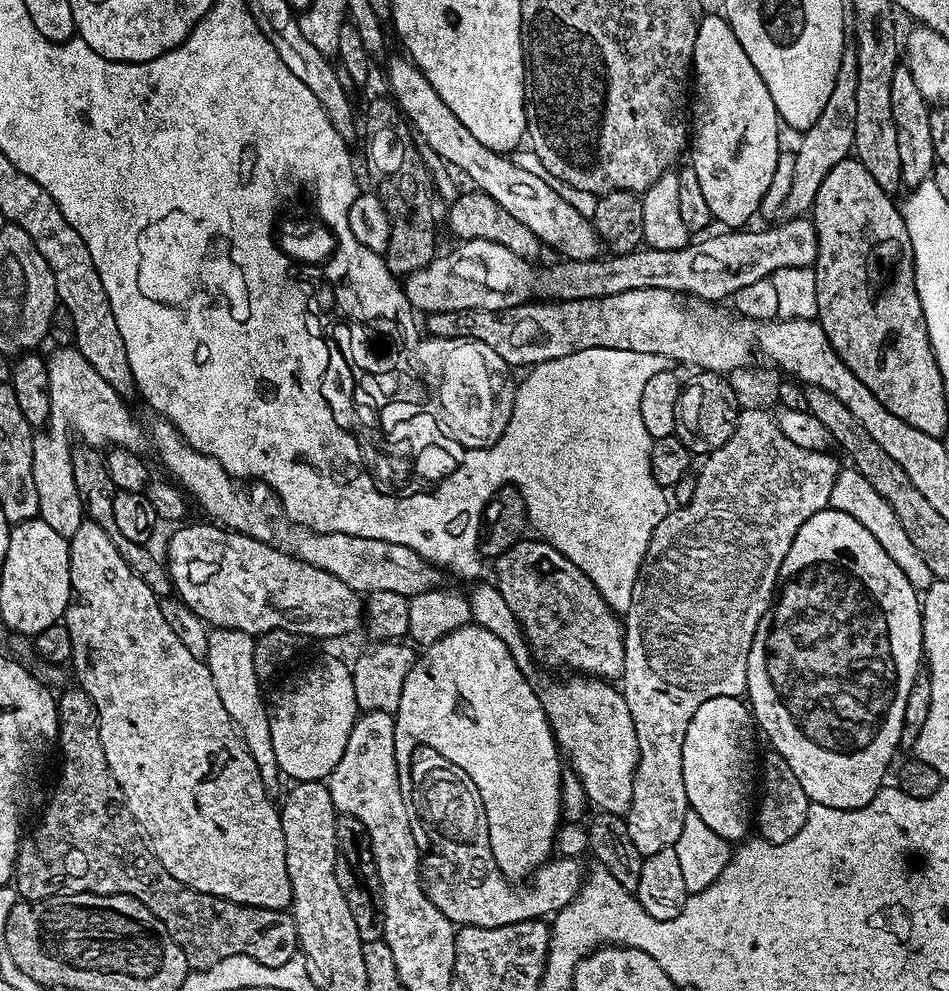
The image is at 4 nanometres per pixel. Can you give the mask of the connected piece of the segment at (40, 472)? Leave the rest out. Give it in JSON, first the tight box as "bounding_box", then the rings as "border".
{"bounding_box":[32,346,148,538],"border":[[[60,346],[55,349],[56,353],[53,356],[47,357],[48,361],[48,377],[50,378],[50,418],[48,419],[46,430],[41,431],[39,435],[32,441],[32,449],[34,450],[34,486],[38,489],[38,510],[40,511],[39,519],[46,522],[46,526],[51,526],[57,534],[62,534],[71,538],[74,530],[78,530],[78,526],[86,519],[84,510],[84,503],[80,500],[78,494],[78,486],[74,486],[74,470],[72,469],[72,450],[74,447],[74,439],[72,440],[72,432],[77,432],[80,435],[79,439],[83,443],[93,446],[115,446],[117,448],[131,448],[133,450],[140,450],[140,447],[147,442],[148,436],[144,433],[142,425],[136,421],[134,413],[128,409],[129,401],[125,397],[118,394],[118,390],[114,390],[114,386],[110,386],[110,382],[106,382],[106,378],[102,378],[102,374],[98,374],[98,370],[94,370],[94,366],[90,366],[90,362],[86,362],[86,358],[82,358],[82,354],[75,346]]]}

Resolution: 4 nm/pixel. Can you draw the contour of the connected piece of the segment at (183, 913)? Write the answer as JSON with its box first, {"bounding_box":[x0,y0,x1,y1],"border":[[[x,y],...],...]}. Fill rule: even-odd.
{"bounding_box":[14,686,298,970],"border":[[[73,686],[73,688],[66,689],[64,693],[59,693],[56,702],[56,717],[60,723],[58,729],[58,749],[60,748],[61,754],[64,755],[64,765],[60,768],[60,781],[57,782],[56,789],[53,790],[52,797],[49,798],[48,805],[44,808],[44,817],[41,818],[40,825],[33,830],[32,837],[29,840],[27,837],[21,843],[20,853],[16,856],[14,887],[17,893],[25,900],[45,900],[48,896],[70,892],[93,892],[99,896],[133,896],[135,900],[145,904],[161,920],[166,926],[166,930],[174,938],[174,942],[178,942],[178,946],[182,946],[182,950],[188,955],[188,967],[192,970],[209,968],[214,966],[214,962],[222,962],[226,958],[234,958],[235,956],[249,956],[258,962],[262,962],[262,966],[274,966],[275,968],[293,960],[298,952],[298,941],[296,939],[296,923],[291,911],[278,908],[252,908],[248,904],[230,902],[217,896],[195,892],[194,889],[187,888],[182,882],[175,880],[162,866],[162,862],[158,862],[158,858],[153,854],[151,848],[148,847],[145,837],[140,831],[140,825],[136,823],[135,818],[124,807],[124,795],[114,778],[114,774],[110,774],[110,766],[106,762],[106,750],[102,750],[100,715],[97,714],[94,702],[85,694],[83,688]]]}

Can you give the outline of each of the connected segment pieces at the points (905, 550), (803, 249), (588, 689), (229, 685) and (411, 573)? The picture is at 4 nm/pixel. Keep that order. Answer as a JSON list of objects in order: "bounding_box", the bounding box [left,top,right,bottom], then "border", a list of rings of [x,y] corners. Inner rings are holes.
[{"bounding_box":[830,467,930,594],"border":[[[841,467],[838,478],[834,482],[834,490],[830,490],[830,506],[834,510],[838,510],[842,514],[850,514],[850,518],[862,522],[862,526],[866,526],[866,530],[870,530],[870,534],[874,534],[874,538],[878,538],[881,546],[892,556],[892,561],[899,566],[902,574],[906,574],[910,586],[914,586],[917,593],[920,594],[927,590],[930,573],[926,562],[922,562],[918,550],[914,550],[910,538],[906,538],[906,530],[902,530],[894,510],[890,510],[890,506],[886,506],[886,502],[878,493],[866,490],[862,474],[858,474],[855,468]]]},{"bounding_box":[402,218,816,314],"border":[[[797,218],[795,220],[784,220],[783,222],[780,222],[780,225],[777,226],[777,228],[764,228],[761,230],[761,232],[748,232],[749,230],[720,230],[720,233],[717,234],[717,236],[708,236],[705,235],[703,238],[705,240],[700,240],[697,242],[689,242],[688,245],[685,248],[667,248],[666,250],[654,250],[653,248],[647,247],[647,246],[641,246],[636,249],[635,252],[627,252],[626,254],[622,254],[621,256],[617,256],[615,254],[609,255],[607,258],[609,260],[604,260],[605,258],[597,258],[595,260],[569,260],[567,258],[561,259],[559,262],[561,264],[552,264],[549,266],[549,268],[535,268],[537,265],[535,263],[523,260],[518,254],[514,254],[514,250],[510,250],[506,246],[502,246],[498,242],[490,242],[489,240],[466,240],[460,243],[457,243],[455,246],[457,248],[452,248],[449,250],[448,253],[445,254],[438,254],[435,256],[435,258],[429,262],[427,266],[425,266],[422,270],[418,270],[417,272],[409,272],[407,275],[403,277],[402,280],[402,287],[404,290],[404,293],[406,294],[406,298],[412,303],[413,309],[417,313],[424,312],[423,314],[431,314],[433,312],[461,312],[462,310],[502,310],[503,308],[513,308],[514,306],[518,306],[519,304],[527,304],[529,302],[535,301],[537,298],[539,298],[541,301],[544,302],[555,302],[558,300],[589,300],[590,298],[598,298],[599,296],[613,296],[614,294],[622,294],[626,290],[646,290],[647,288],[657,288],[658,290],[670,290],[671,292],[678,292],[681,294],[687,294],[689,297],[695,298],[696,300],[706,300],[709,302],[724,302],[727,301],[731,296],[734,294],[734,290],[740,289],[742,286],[747,286],[750,283],[758,282],[759,280],[766,280],[769,279],[773,272],[776,270],[782,270],[783,267],[800,267],[800,268],[812,268],[813,265],[815,265],[816,262],[816,226],[812,223],[811,219],[808,218]]]},{"bounding_box":[536,674,638,816],"border":[[[583,674],[569,677],[569,680],[537,683],[536,696],[544,707],[563,759],[572,763],[571,771],[582,782],[589,805],[624,816],[634,794],[634,774],[638,766],[638,738],[634,734],[630,706],[626,706],[623,691],[615,683]]]},{"bounding_box":[206,627,282,786],"border":[[[213,627],[208,634],[206,663],[214,678],[214,686],[218,689],[218,698],[222,698],[222,706],[226,706],[226,714],[230,714],[246,750],[250,750],[250,758],[254,758],[262,782],[266,786],[272,786],[276,779],[281,779],[282,773],[274,754],[274,742],[270,742],[268,721],[270,708],[269,705],[264,705],[264,696],[260,693],[261,673],[254,662],[256,642],[257,637],[237,628]]]},{"bounding_box":[282,527,440,598],"border":[[[297,527],[295,531],[293,536],[282,541],[283,547],[310,566],[318,566],[326,570],[326,574],[342,578],[342,582],[346,582],[346,586],[355,592],[367,594],[391,590],[393,594],[415,598],[419,592],[427,593],[439,585],[436,584],[440,580],[436,573],[439,571],[417,552],[410,550],[410,546],[398,546],[398,542],[386,542],[378,538],[358,538],[354,534],[311,532],[309,528]]]}]

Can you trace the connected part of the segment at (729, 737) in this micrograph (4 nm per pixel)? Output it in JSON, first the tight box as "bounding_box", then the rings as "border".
{"bounding_box":[682,696,758,842],"border":[[[719,696],[718,698],[706,698],[706,702],[702,702],[702,706],[698,706],[698,710],[694,710],[694,718],[690,718],[690,726],[686,726],[686,738],[682,742],[682,782],[686,782],[689,809],[694,814],[698,814],[698,818],[702,818],[702,822],[706,822],[706,826],[710,826],[710,830],[714,830],[714,834],[718,834],[729,842],[743,841],[749,835],[754,824],[754,789],[758,784],[758,752],[756,756],[755,735],[757,736],[754,731],[754,717],[749,705],[739,696]]]}

